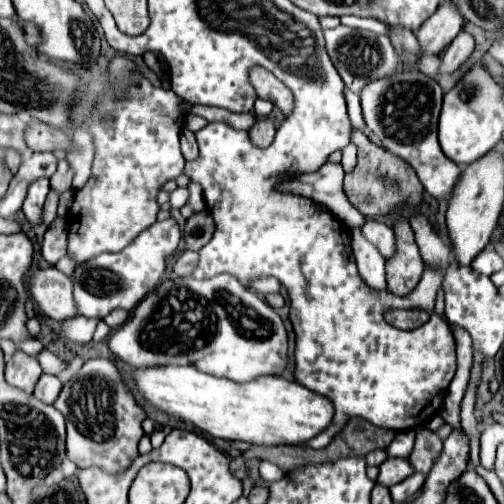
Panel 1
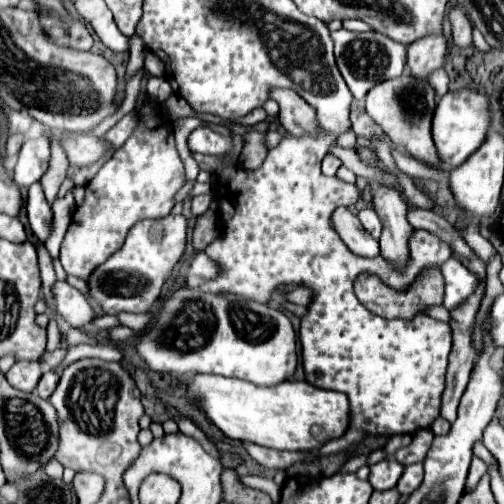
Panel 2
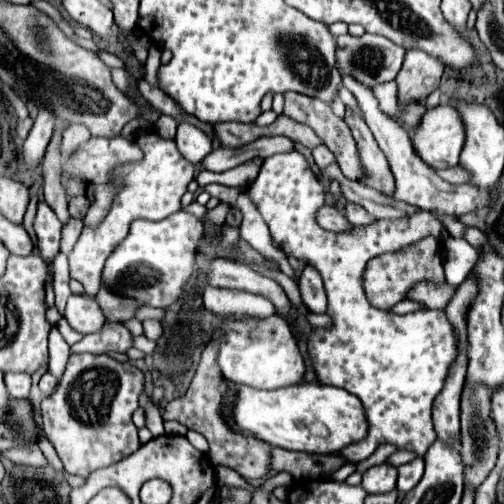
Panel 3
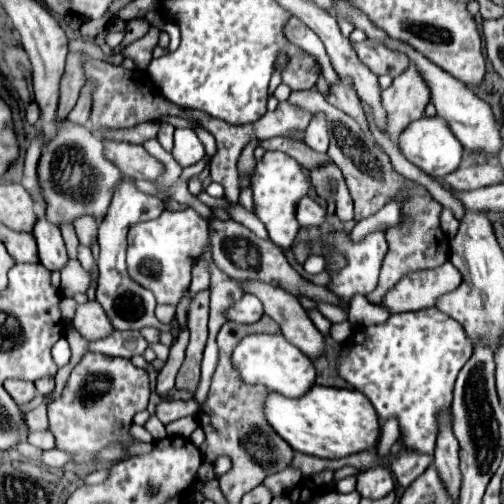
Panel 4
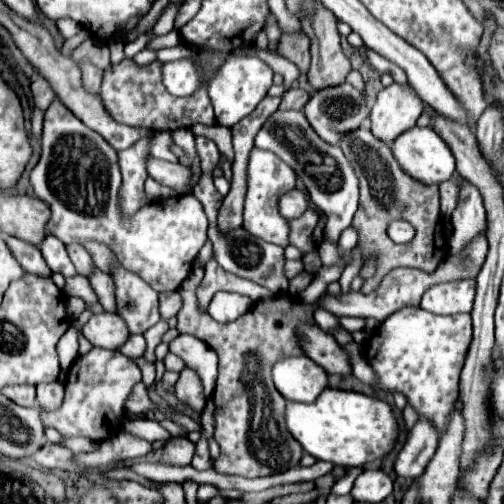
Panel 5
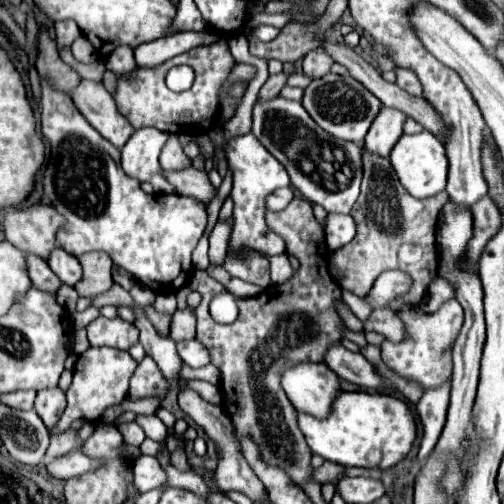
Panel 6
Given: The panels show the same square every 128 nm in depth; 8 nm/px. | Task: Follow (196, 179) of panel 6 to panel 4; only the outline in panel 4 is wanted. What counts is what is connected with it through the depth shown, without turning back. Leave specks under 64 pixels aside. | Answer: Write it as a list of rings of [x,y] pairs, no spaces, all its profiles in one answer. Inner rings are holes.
[[[104,140],[104,154],[120,168],[122,176],[130,176],[134,180],[156,180],[160,178],[160,172],[164,172],[164,166],[136,144]]]

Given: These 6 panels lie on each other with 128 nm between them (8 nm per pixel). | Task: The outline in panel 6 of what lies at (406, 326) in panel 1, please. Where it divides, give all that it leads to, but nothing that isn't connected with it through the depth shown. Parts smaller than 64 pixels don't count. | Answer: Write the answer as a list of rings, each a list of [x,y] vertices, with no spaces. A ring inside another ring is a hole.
[[[364,152],[362,192],[350,212],[358,226],[358,232],[352,242],[332,252],[332,266],[340,276],[338,284],[344,290],[350,290],[352,294],[364,298],[382,272],[402,270],[412,276],[412,288],[408,290],[408,296],[404,296],[404,300],[396,300],[396,304],[392,304],[392,310],[400,310],[402,306],[418,306],[426,296],[428,284],[438,274],[436,218],[446,200],[446,192],[440,192],[438,196],[426,200],[412,198],[408,192],[404,192],[388,158],[380,158],[374,154],[368,158]]]

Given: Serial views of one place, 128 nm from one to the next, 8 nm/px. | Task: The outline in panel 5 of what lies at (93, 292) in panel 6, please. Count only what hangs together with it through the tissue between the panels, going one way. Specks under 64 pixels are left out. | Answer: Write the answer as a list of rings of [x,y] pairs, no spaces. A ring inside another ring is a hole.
[[[70,244],[70,246],[66,246],[66,248],[68,248],[70,260],[74,262],[78,274],[80,274],[80,276],[86,276],[86,278],[92,276],[92,272],[94,272],[94,262],[92,262],[90,252],[88,252],[84,246],[80,246],[80,244]]]

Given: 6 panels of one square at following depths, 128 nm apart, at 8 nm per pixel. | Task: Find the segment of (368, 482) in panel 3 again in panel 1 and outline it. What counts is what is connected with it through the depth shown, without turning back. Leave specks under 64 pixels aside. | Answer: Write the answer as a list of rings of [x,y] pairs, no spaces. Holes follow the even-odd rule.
[[[386,458],[386,460],[378,466],[378,470],[380,470],[380,472],[378,472],[376,482],[378,482],[378,484],[384,484],[386,488],[390,488],[390,486],[402,482],[404,478],[408,478],[408,476],[414,472],[414,468],[410,466],[410,462],[408,462],[406,458]]]

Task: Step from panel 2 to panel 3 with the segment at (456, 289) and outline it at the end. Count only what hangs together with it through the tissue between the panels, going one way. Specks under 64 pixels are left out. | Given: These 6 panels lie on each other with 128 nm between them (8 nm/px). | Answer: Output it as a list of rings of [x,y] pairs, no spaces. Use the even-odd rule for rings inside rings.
[[[448,238],[446,240],[446,258],[444,258],[444,270],[446,270],[446,282],[452,286],[460,286],[470,268],[478,260],[478,250],[470,246],[464,238]]]

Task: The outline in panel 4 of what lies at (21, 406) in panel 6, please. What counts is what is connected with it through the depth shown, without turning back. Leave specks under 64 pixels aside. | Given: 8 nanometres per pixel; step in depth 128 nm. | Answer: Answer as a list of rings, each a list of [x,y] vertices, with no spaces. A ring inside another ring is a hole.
[[[6,380],[4,382],[6,392],[12,396],[16,404],[28,404],[36,396],[36,388],[32,382],[22,382],[22,380]]]

